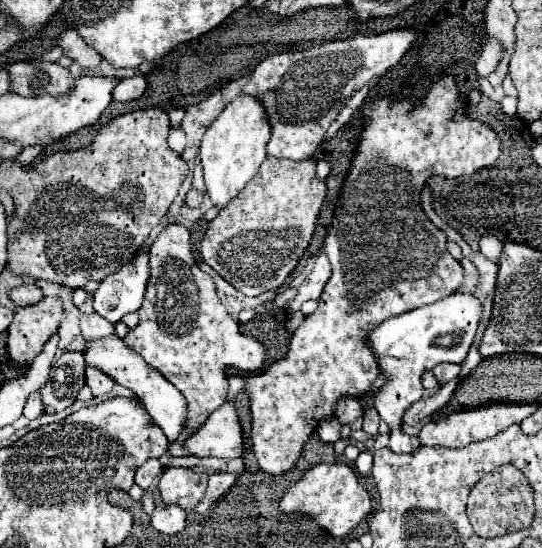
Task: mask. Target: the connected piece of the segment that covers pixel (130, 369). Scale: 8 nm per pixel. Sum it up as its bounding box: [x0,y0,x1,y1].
[84,336,188,442]

